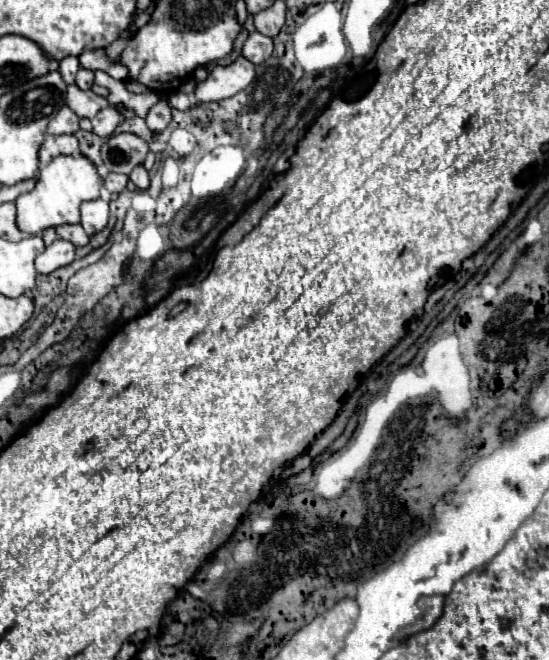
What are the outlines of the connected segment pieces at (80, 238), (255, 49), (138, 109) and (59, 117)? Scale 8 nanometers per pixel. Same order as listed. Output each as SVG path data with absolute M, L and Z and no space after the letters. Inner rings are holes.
M64 224L64 226L56 226L56 234L68 242L72 242L74 246L86 246L90 242L88 234L84 232L84 228L80 224Z
M254 32L248 36L248 40L244 42L244 48L242 48L242 56L248 58L252 64L262 64L264 60L270 58L274 50L274 44L272 44L272 38L260 34L260 32Z
M130 92L130 108L136 116L144 118L150 110L150 106L154 106L160 98L154 94L154 92L146 92L146 94L134 94Z
M62 106L60 112L50 120L48 134L74 134L78 130L78 116L68 108Z

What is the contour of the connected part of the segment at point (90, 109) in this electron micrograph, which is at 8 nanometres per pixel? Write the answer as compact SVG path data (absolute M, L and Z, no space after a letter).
M76 84L68 86L68 96L66 96L66 104L80 116L80 118L94 118L98 110L112 106L104 96L94 94L92 90L84 92L80 90Z

